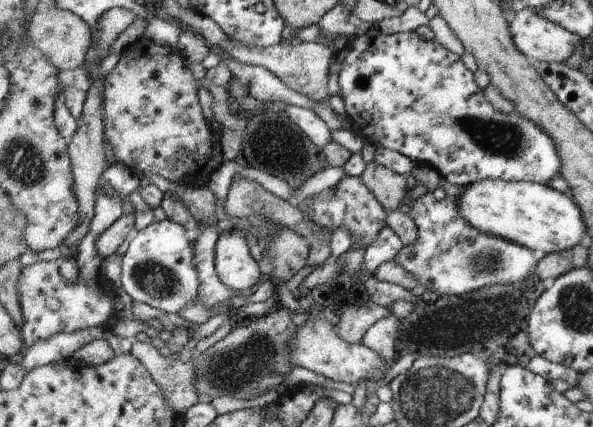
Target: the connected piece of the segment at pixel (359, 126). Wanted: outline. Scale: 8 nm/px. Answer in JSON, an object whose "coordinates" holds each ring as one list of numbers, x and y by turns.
{"coordinates":[[401,32,398,34,384,34,375,36,369,48,365,52,357,52,347,48,348,56,342,60,340,65,340,72,338,75,338,82,340,87,339,96,343,98,345,103,345,110,349,116,352,124,352,132,363,137,366,141,373,143,375,146,390,149,404,156,407,156,415,165,430,164,439,173,441,177,449,183,457,186,467,187,474,185,475,182,483,181,486,179,502,179,503,181,532,181,547,185,555,176,560,175,562,169,561,155,558,154,557,146,554,139,542,130,535,122,524,118,517,112,503,113,496,110,483,96,483,90,477,86,473,72,465,68,465,64,461,62,461,56,449,52,445,46,437,44,434,40,425,42,419,34,413,32]]}

